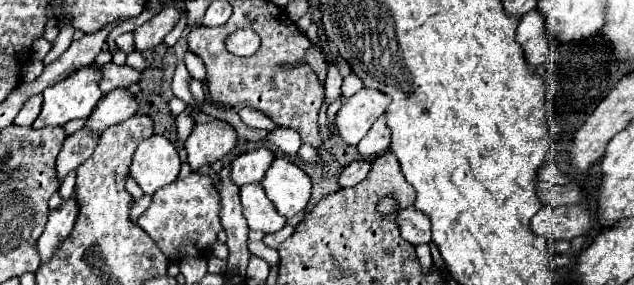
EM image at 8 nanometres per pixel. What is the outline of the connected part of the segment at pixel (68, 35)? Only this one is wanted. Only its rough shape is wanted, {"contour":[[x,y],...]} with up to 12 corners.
{"contour":[[72,26],[60,29],[52,49],[43,60],[52,63],[68,49],[73,41]]}

